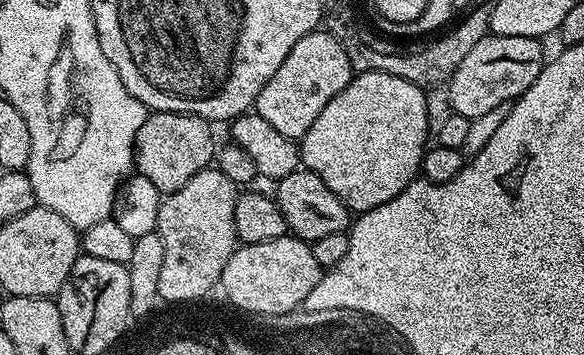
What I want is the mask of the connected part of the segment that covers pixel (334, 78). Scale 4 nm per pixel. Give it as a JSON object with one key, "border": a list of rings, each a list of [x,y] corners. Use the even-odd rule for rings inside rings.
{"border":[[[317,30],[306,34],[306,38],[298,38],[294,50],[286,54],[286,62],[278,66],[274,78],[262,86],[262,94],[258,94],[254,105],[254,111],[274,130],[286,134],[286,138],[299,141],[314,126],[314,118],[322,114],[326,102],[334,98],[353,78],[350,58],[343,49],[342,42],[332,33],[325,30]]]}

